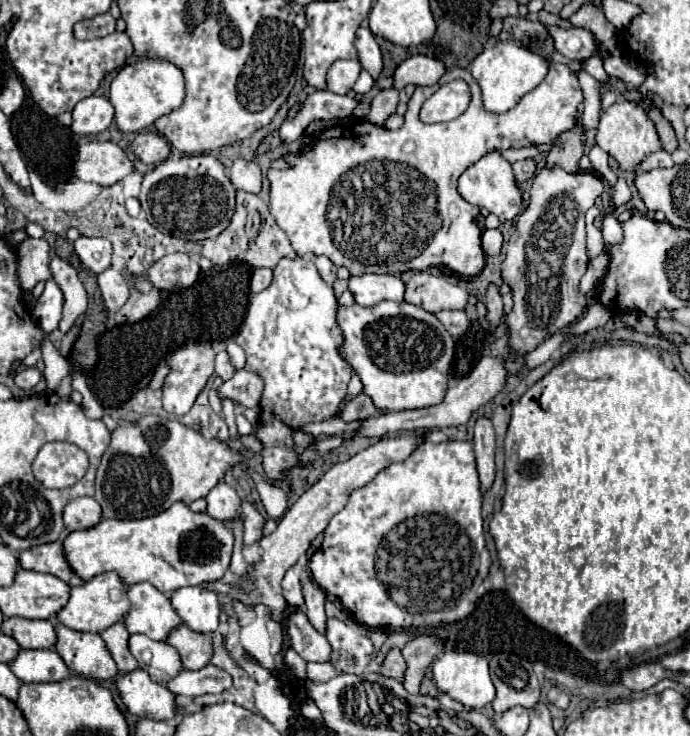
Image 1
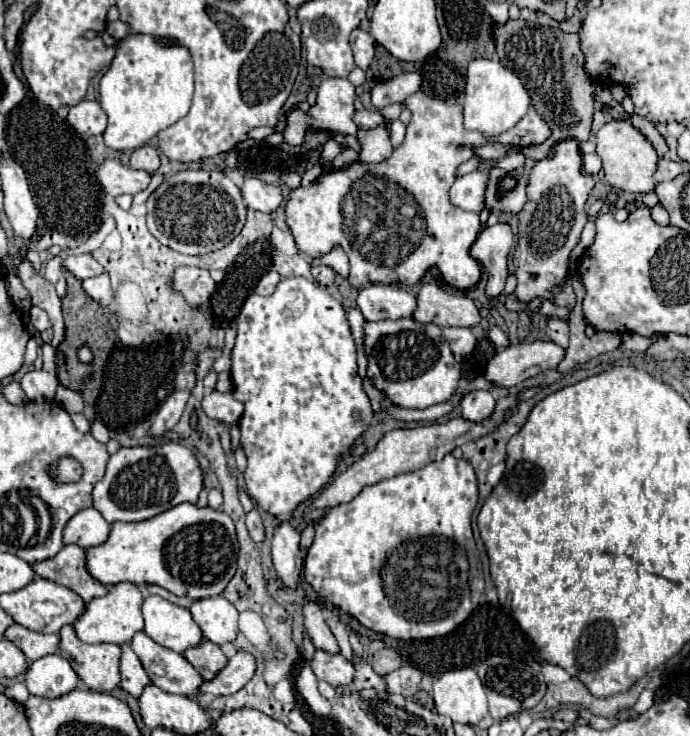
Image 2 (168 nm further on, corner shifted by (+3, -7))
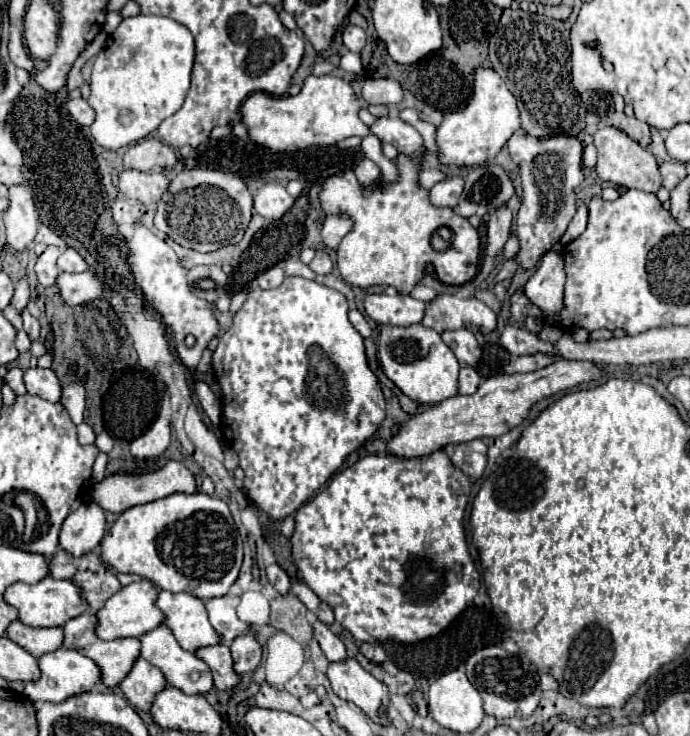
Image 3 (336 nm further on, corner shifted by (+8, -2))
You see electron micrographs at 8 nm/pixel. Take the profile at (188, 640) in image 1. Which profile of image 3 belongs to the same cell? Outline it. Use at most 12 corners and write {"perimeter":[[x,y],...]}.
{"perimeter":[[223,642],[203,646],[195,656],[211,668],[217,690],[239,682]]}

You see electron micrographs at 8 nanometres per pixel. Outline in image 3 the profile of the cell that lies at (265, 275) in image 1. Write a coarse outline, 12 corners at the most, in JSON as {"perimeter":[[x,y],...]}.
{"perimeter":[[279,266],[255,278],[259,288],[277,288],[285,278]]}

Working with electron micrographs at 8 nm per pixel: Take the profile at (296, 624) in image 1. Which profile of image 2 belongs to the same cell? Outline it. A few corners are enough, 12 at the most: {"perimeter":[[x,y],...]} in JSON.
{"perimeter":[[316,651],[312,671],[332,687],[354,681],[354,665],[342,655]]}

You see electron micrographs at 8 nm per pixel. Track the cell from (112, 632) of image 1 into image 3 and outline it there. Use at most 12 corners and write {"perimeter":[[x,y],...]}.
{"perimeter":[[143,658],[135,660],[119,684],[139,710],[151,708],[163,690],[163,674]]}

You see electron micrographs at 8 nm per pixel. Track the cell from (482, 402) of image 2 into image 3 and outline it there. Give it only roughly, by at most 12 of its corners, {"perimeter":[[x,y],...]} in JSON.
{"perimeter":[[461,368],[459,394],[475,394],[481,378],[475,368]]}

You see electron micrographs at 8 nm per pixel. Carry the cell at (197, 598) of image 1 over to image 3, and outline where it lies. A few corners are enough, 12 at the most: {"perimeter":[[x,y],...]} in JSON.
{"perimeter":[[237,596],[203,602],[225,644],[247,630],[235,614]]}

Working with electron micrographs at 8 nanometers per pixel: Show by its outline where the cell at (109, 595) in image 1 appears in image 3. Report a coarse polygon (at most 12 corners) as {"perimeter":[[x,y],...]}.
{"perimeter":[[149,580],[113,594],[97,616],[97,636],[139,638],[161,626]]}

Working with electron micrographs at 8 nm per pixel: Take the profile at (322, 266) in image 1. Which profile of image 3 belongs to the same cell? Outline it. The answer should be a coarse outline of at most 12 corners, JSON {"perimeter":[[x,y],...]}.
{"perimeter":[[319,250],[309,268],[315,274],[329,274],[333,262],[325,250]]}

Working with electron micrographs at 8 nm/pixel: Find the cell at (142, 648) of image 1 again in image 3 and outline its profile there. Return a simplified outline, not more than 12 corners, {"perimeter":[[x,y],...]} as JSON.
{"perimeter":[[157,626],[141,656],[185,694],[213,688],[209,666]]}

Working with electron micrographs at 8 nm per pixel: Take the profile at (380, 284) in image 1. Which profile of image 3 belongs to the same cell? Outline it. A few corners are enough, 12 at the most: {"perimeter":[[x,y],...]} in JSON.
{"perimeter":[[367,294],[365,312],[377,324],[421,322],[425,302],[407,294]]}

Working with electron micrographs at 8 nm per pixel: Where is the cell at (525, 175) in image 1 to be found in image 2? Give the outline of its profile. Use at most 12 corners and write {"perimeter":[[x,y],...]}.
{"perimeter":[[490,169],[484,207],[520,213],[526,175]]}

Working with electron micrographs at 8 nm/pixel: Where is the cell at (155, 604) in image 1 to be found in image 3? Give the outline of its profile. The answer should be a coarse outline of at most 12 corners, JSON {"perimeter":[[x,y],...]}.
{"perimeter":[[161,590],[163,626],[183,650],[221,640],[207,620],[203,600]]}

